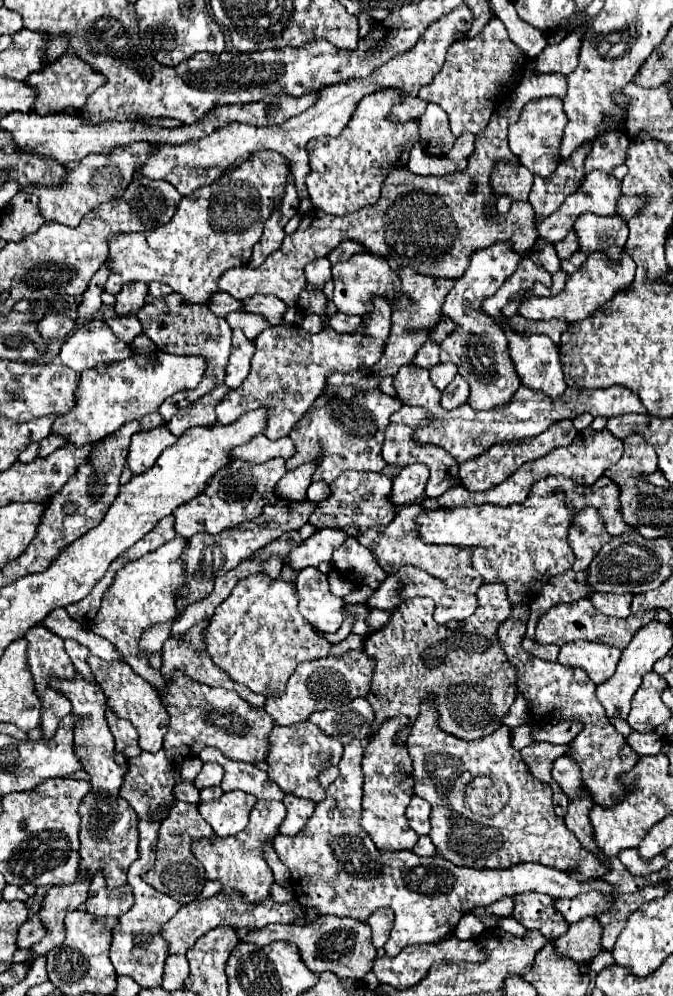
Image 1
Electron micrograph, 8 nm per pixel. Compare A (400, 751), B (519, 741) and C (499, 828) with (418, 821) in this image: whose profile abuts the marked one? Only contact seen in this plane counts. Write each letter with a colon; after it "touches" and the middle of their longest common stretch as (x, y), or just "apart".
A: touches (407, 819)
B: apart
C: touches (430, 810)

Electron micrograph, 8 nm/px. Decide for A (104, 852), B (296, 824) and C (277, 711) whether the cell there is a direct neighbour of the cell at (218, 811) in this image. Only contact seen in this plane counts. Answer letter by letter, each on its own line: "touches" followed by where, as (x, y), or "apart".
A: apart
B: apart
C: apart

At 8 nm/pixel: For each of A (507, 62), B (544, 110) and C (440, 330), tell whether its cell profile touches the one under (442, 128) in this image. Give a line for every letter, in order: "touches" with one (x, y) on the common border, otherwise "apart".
A: touches (446, 114)
B: apart
C: apart

